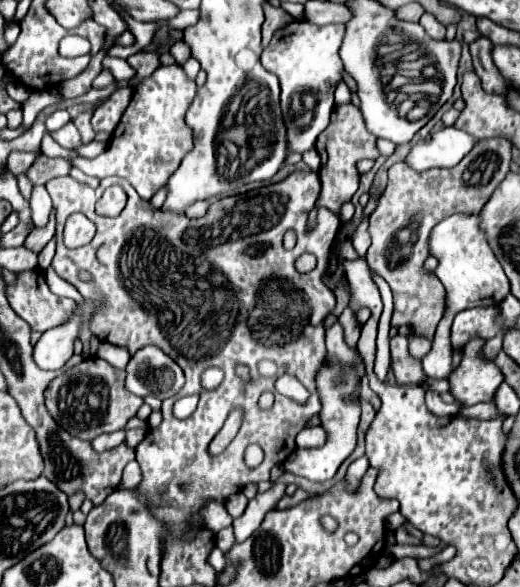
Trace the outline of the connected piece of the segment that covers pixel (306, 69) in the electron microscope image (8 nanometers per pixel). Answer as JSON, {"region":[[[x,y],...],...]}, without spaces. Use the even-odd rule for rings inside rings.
{"region":[[[295,20],[289,26],[275,32],[269,48],[261,54],[261,64],[265,70],[273,72],[281,84],[281,110],[287,126],[289,150],[305,152],[315,148],[317,136],[327,128],[329,116],[333,112],[333,92],[343,80],[345,68],[339,58],[339,48],[345,36],[345,24],[325,24],[317,26],[307,20]],[[299,92],[315,92],[317,104],[313,108],[311,120],[299,120],[305,110],[291,110],[291,96]]]}

